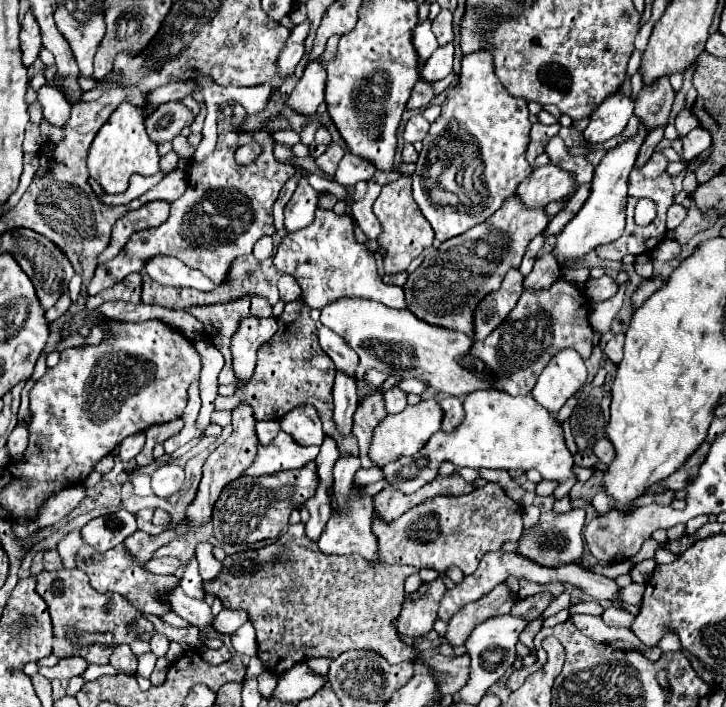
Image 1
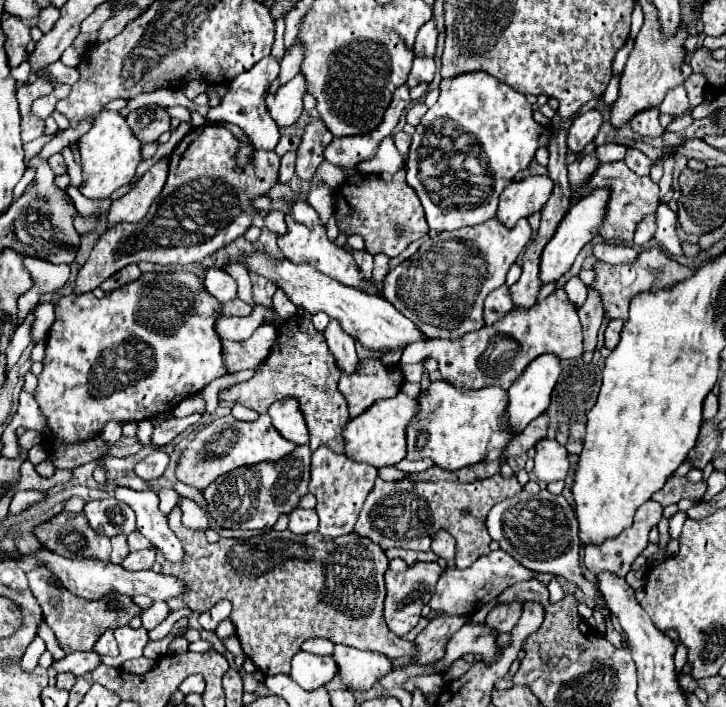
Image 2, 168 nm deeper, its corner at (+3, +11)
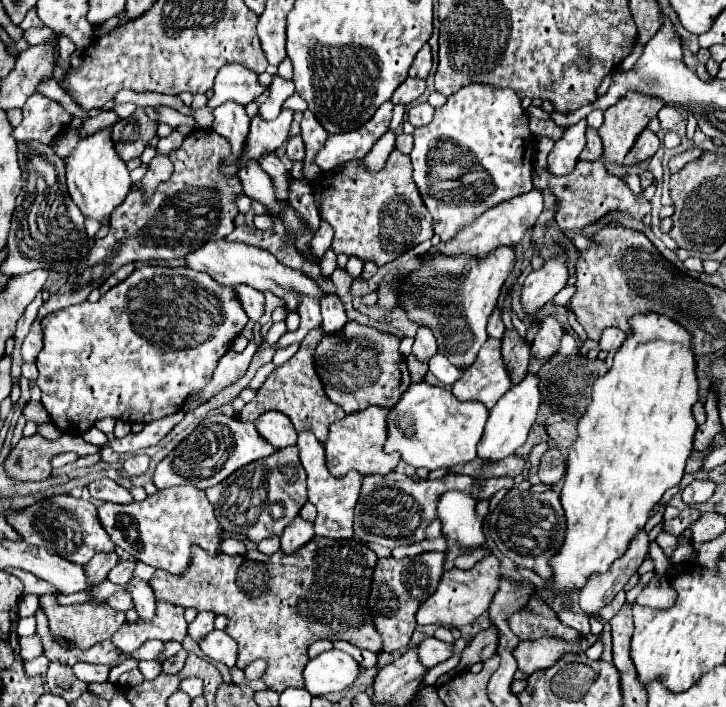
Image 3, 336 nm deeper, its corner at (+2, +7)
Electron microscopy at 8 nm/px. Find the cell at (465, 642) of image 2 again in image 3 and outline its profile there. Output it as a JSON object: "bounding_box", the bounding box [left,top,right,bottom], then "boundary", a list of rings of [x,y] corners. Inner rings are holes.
{"bounding_box":[419,638,453,668],"boundary":[[[425,638],[421,644],[419,644],[419,660],[427,666],[427,668],[433,668],[435,664],[443,662],[443,660],[449,660],[453,654],[453,644],[447,644],[447,642],[441,642],[437,638]]]}

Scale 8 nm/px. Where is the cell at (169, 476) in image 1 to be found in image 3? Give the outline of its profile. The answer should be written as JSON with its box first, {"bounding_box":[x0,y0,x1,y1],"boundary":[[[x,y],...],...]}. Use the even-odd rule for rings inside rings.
{"bounding_box":[123,454,151,476],"boundary":[[[137,454],[137,456],[129,458],[129,460],[125,460],[125,462],[123,462],[123,468],[125,468],[125,472],[127,472],[129,476],[141,476],[141,474],[147,472],[149,462],[151,462],[149,456],[145,456],[145,454]]]}

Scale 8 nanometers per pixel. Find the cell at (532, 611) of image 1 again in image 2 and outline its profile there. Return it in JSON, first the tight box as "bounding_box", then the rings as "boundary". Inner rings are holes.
{"bounding_box":[486,602,520,634],"boundary":[[[512,602],[512,604],[502,604],[490,610],[490,614],[486,616],[486,626],[490,626],[490,630],[496,630],[498,634],[510,632],[514,628],[514,624],[520,618],[520,602]]]}

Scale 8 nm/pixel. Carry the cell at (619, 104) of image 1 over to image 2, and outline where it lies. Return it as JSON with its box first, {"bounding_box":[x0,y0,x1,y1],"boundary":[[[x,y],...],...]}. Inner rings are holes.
{"bounding_box":[566,110,602,154],"boundary":[[[588,110],[588,112],[580,114],[568,130],[568,138],[566,138],[568,152],[580,154],[584,150],[584,146],[594,140],[594,136],[600,130],[600,124],[602,124],[602,112],[600,110]]]}

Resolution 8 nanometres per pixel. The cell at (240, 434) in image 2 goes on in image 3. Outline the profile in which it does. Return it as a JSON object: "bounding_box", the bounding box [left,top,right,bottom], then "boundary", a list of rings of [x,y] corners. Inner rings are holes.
{"bounding_box":[153,414,277,490],"boundary":[[[223,414],[207,416],[191,436],[187,436],[167,458],[163,458],[155,468],[153,484],[157,488],[171,488],[189,484],[199,490],[207,490],[209,486],[219,484],[235,470],[243,468],[245,464],[275,454],[277,448],[269,444],[251,422],[241,422],[239,418],[227,418]]]}

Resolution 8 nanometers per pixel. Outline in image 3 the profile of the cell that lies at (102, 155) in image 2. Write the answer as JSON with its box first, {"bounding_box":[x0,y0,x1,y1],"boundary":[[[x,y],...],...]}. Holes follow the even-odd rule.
{"bounding_box":[65,128,133,222],"boundary":[[[103,128],[97,134],[79,140],[73,154],[65,160],[67,164],[67,186],[71,200],[79,206],[83,216],[97,218],[99,222],[107,220],[117,204],[125,200],[131,192],[133,182],[127,170],[127,164],[121,160],[113,144],[113,128]]]}

